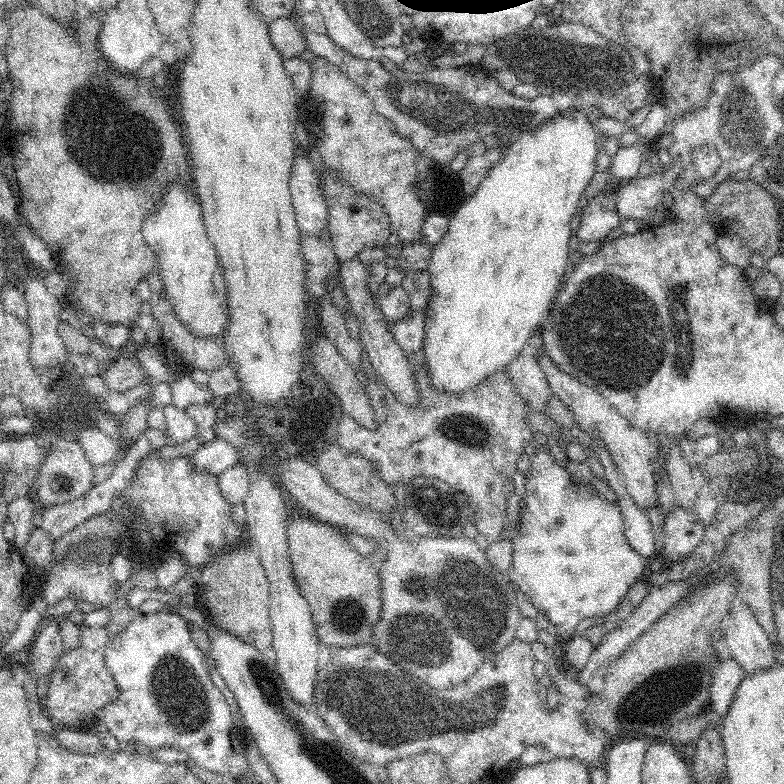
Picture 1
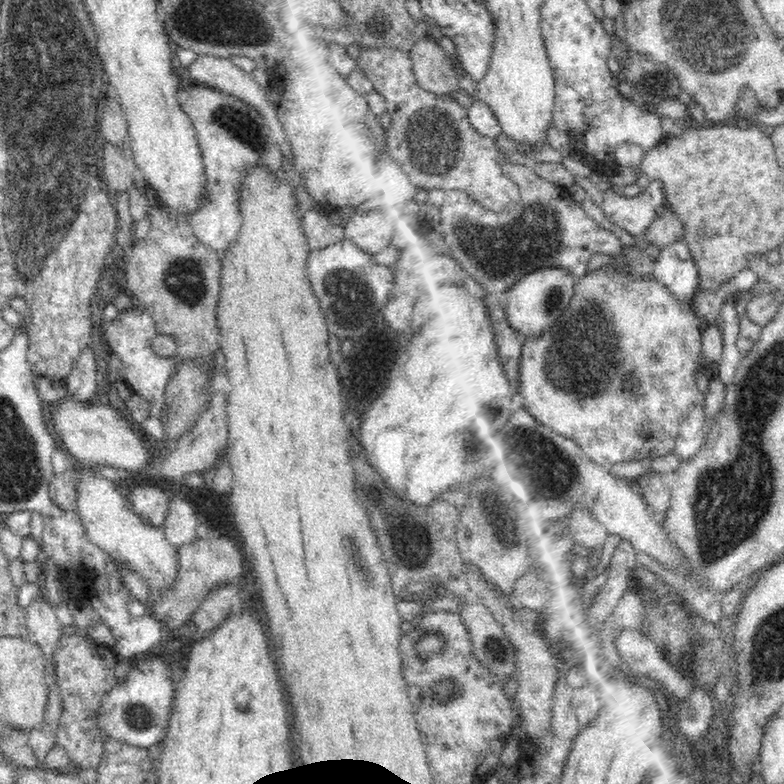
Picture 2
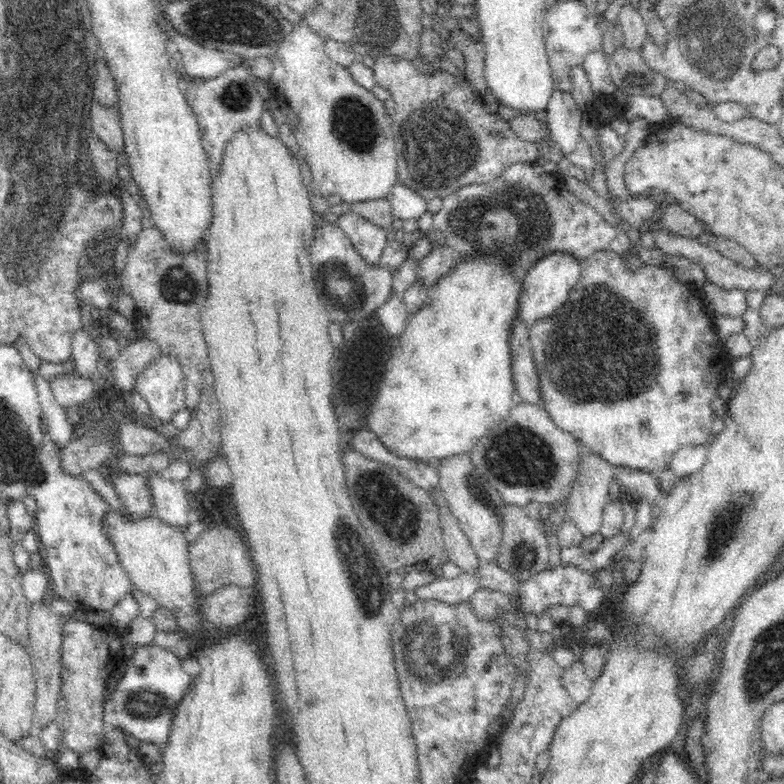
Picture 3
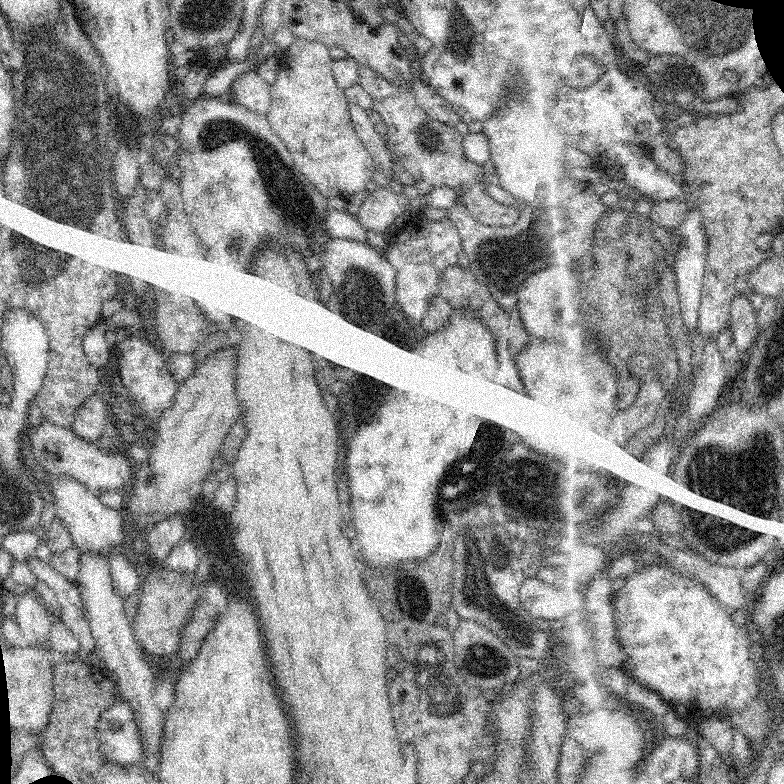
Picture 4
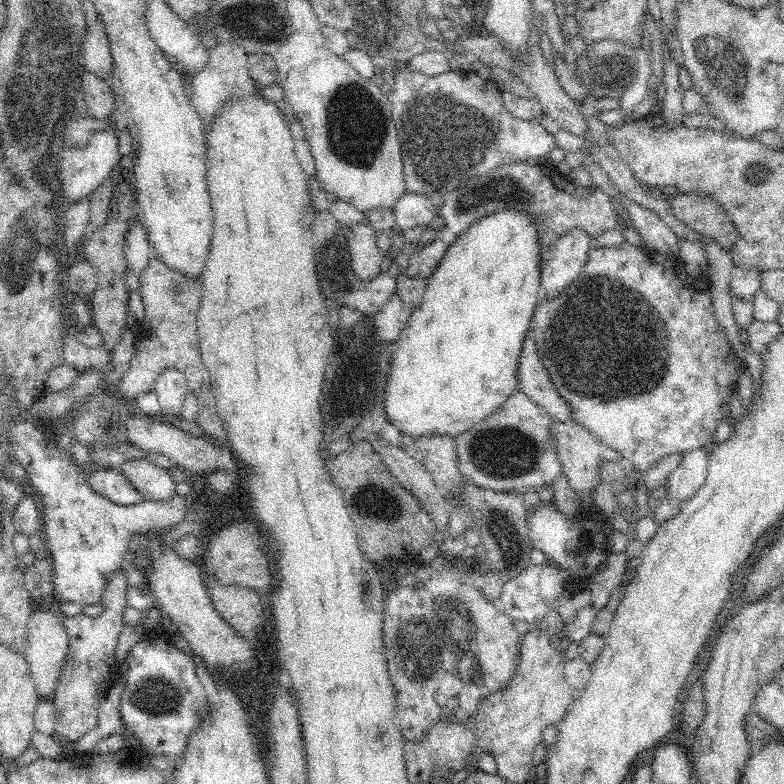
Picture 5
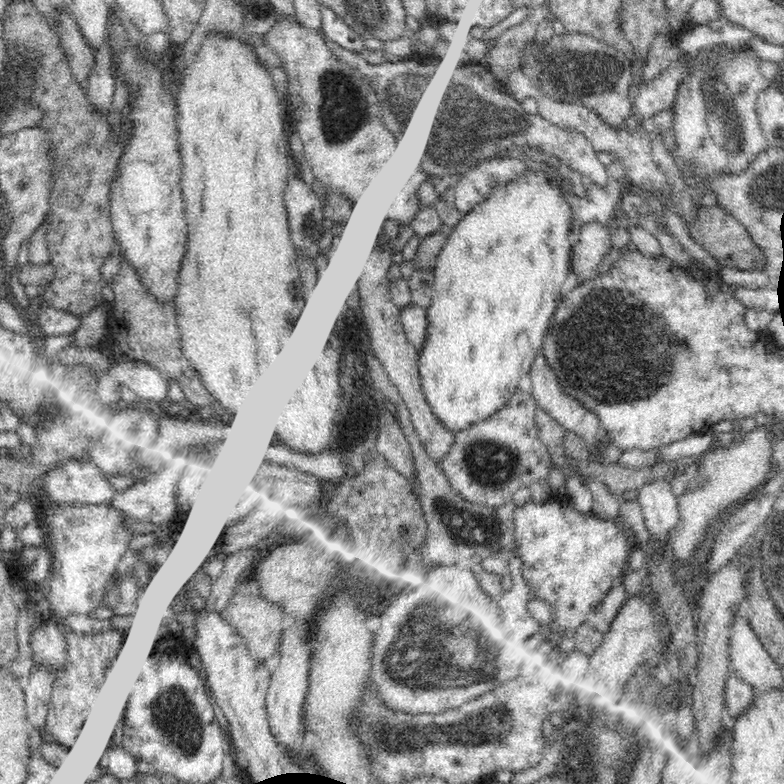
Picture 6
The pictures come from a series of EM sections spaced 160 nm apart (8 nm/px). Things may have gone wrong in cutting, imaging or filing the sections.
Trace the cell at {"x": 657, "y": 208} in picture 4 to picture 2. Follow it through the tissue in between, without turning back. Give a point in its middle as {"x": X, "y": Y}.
{"x": 668, "y": 228}

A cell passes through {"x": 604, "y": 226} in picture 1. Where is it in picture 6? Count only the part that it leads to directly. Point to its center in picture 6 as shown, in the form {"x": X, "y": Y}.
{"x": 591, "y": 242}

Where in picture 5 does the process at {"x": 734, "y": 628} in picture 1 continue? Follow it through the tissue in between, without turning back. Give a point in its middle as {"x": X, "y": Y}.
{"x": 774, "y": 706}

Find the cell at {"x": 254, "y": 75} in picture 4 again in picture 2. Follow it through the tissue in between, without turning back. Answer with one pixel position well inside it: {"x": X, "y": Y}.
{"x": 220, "y": 74}

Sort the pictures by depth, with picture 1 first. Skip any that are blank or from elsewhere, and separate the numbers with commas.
1, 6, 5, 3, 2, 4

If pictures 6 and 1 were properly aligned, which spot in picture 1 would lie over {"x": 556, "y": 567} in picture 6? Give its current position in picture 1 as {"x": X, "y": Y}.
{"x": 564, "y": 560}

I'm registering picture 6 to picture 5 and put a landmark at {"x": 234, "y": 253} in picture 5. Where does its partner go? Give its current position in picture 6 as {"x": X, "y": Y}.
{"x": 210, "y": 243}

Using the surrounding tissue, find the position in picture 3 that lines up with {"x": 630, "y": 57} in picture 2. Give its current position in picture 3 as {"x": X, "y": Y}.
{"x": 632, "y": 62}

